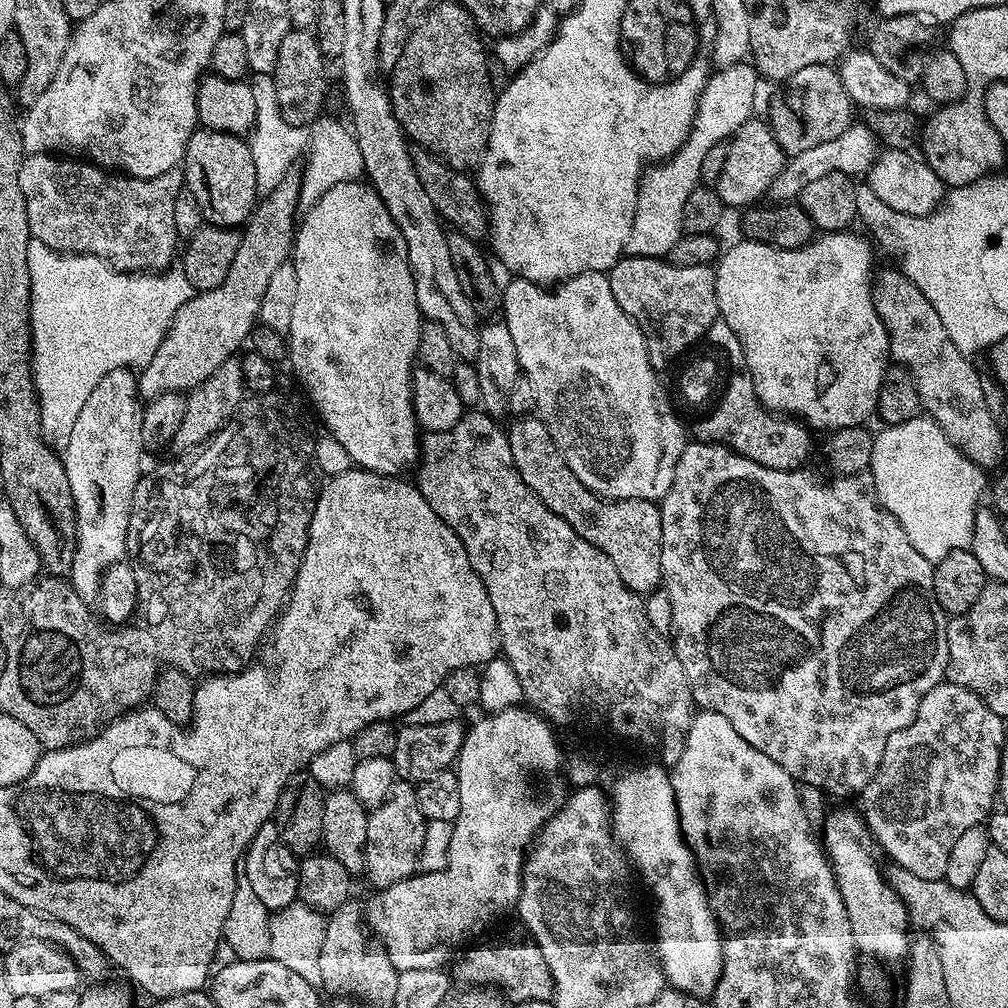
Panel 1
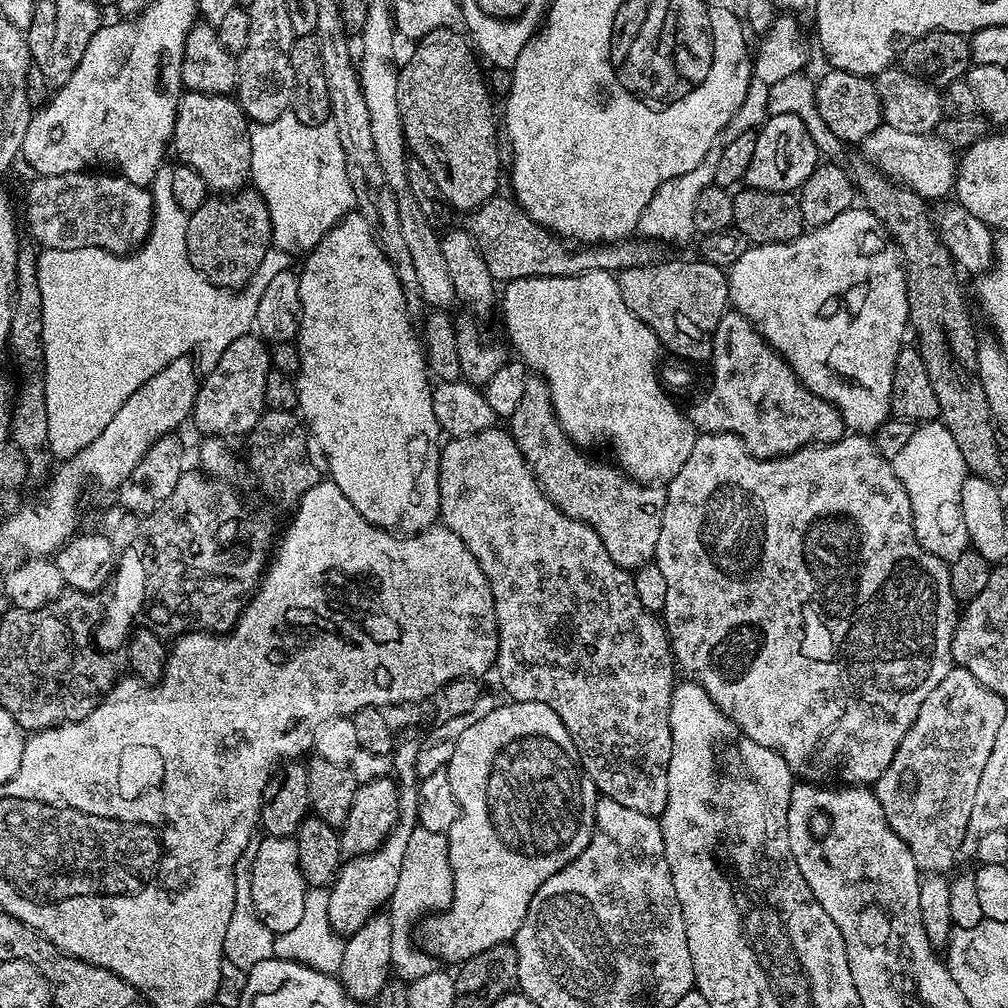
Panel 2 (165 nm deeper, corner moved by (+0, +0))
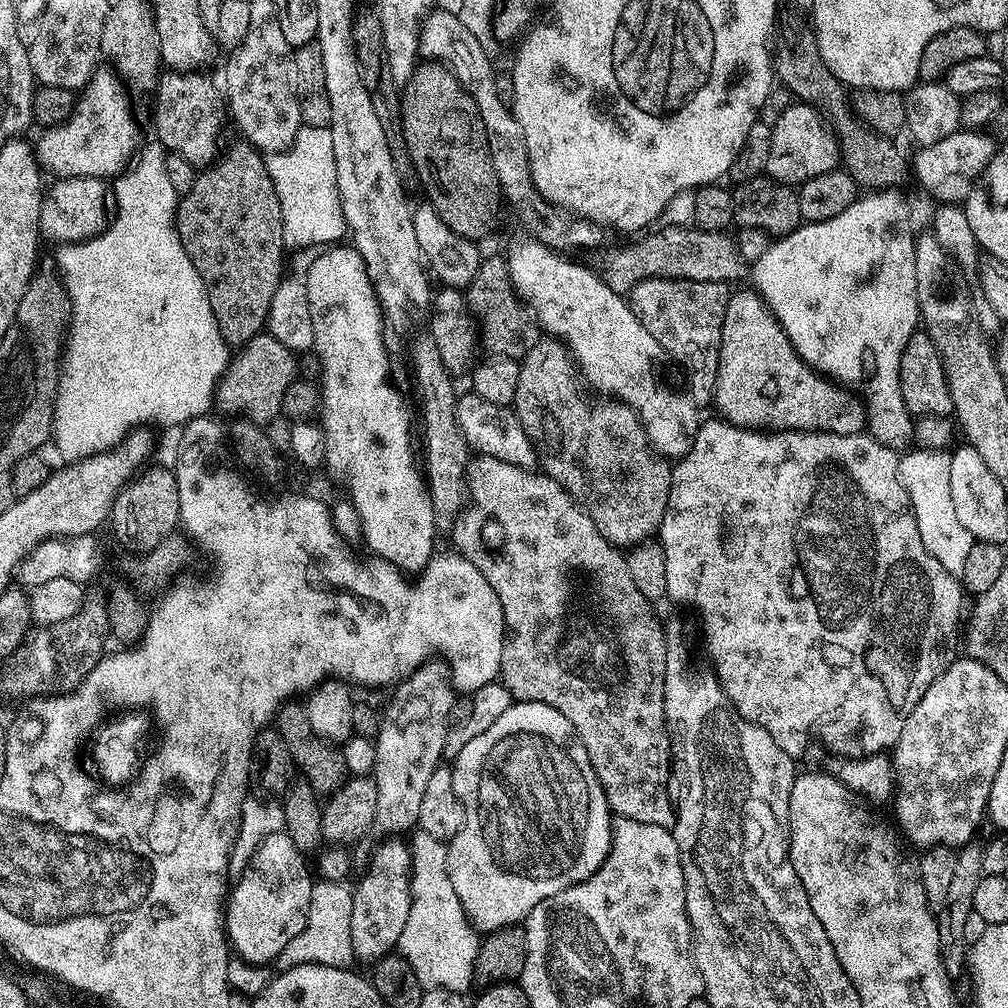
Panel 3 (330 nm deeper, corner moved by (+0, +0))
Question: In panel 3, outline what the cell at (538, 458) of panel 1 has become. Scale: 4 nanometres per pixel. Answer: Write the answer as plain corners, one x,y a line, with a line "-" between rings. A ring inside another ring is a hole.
541,338
537,344
525,354
519,361
520,373
518,374
518,390
514,401
514,411
520,425
532,441
538,445
538,460
542,465
543,475
549,476
551,480
557,480
561,486
572,496
573,500
588,513
588,517
598,526
608,541
614,546
635,546
642,543
643,540
655,537
657,535
660,523
664,517
664,511
668,509
668,495
672,489
672,470
673,465
665,457
661,456
648,440
648,435
644,429
644,423
640,420
640,413
633,410
629,404
615,398
598,398
602,400
591,400
588,396
580,393
580,382
582,376
578,371
578,365
568,347
563,340
555,338

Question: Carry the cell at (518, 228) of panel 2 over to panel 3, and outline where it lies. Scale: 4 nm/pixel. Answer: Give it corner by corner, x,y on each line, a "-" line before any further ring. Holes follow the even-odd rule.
664,226
661,229
661,232
649,231
644,234
649,236
641,235
637,244
628,244
625,248
610,253
601,262
599,271
604,284
610,286
610,290
628,294
638,282
650,278
719,284
728,284
732,280
742,279
743,276
745,279
746,261
740,257
736,241
731,235
707,232
695,226

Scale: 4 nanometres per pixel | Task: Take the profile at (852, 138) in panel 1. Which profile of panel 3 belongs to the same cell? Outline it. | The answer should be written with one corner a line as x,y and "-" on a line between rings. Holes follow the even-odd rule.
987,131
955,132
950,134
950,138
944,138
934,146
926,146
917,151
916,176
920,179
921,186
936,199
934,201
940,204
959,205
967,200
968,195
976,187
989,162
992,161
992,155
996,153
997,147
997,141

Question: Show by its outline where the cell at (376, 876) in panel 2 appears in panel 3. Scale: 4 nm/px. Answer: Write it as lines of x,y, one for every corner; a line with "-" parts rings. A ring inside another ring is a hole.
429,658
413,670
405,680
395,685
380,717
380,731
374,737
376,745
376,766
374,779
378,790
378,810
375,827
381,828
384,834
411,833
418,825
418,809
422,807
422,797
430,782
430,774
441,767
447,734
450,729
448,719
450,710
458,699
457,689
452,683
452,674
443,659

